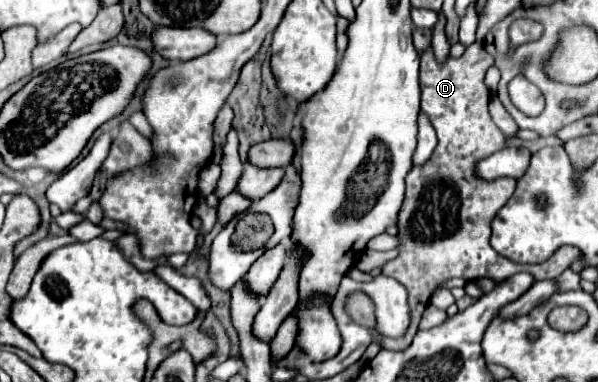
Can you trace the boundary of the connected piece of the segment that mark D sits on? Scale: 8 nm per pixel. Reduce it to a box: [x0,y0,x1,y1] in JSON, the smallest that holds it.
[382,42,580,348]

